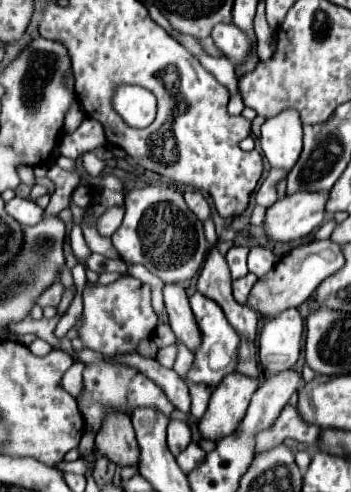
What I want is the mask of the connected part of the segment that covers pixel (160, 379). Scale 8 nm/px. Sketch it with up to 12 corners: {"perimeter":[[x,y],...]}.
{"perimeter":[[121,357],[153,379],[179,411],[189,411],[187,383],[155,359]]}

